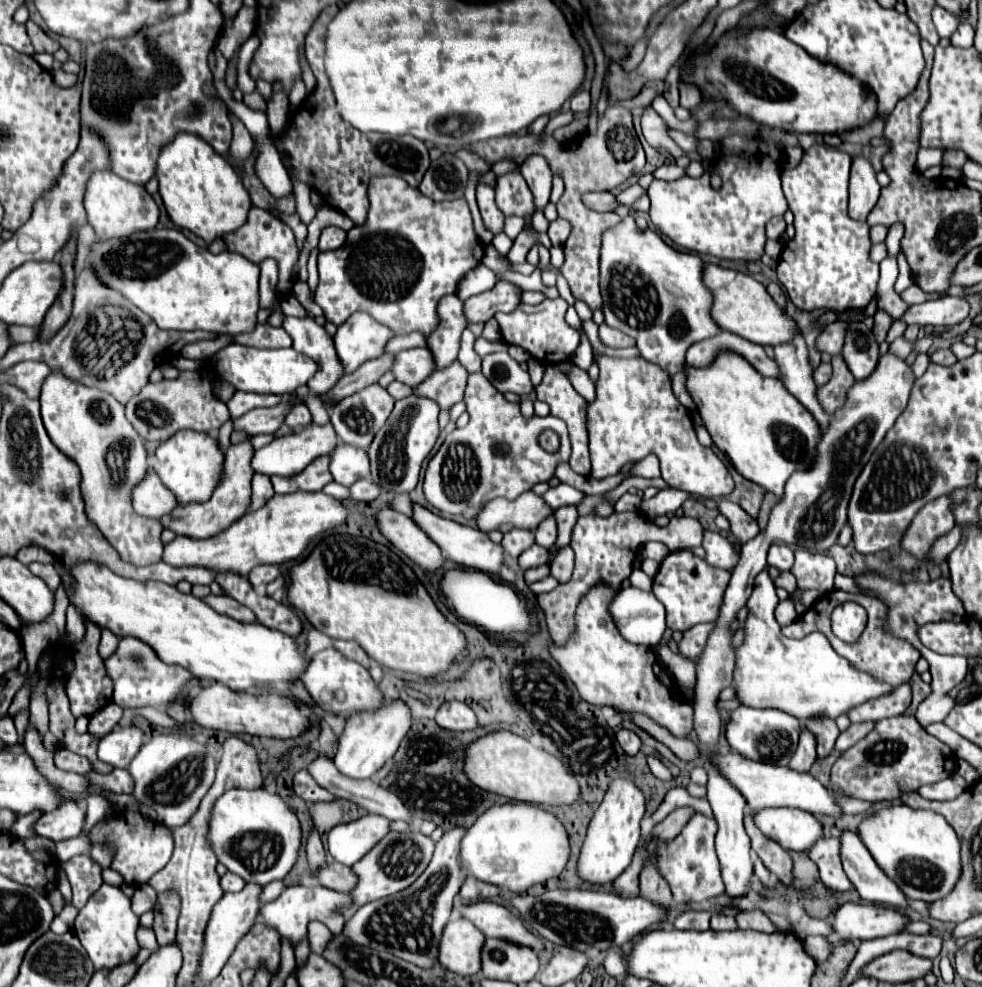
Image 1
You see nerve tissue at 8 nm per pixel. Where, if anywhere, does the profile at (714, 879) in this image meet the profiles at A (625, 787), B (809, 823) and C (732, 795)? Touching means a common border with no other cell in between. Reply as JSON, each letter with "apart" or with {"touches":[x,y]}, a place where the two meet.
{"A":{"touches":[631,859]},"B":"apart","C":{"touches":[717,856]}}

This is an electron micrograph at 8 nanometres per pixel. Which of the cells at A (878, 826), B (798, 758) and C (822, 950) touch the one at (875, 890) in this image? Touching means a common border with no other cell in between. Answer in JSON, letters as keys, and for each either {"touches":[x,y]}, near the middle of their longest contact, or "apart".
{"A":{"touches":[880,867]},"B":"apart","C":"apart"}

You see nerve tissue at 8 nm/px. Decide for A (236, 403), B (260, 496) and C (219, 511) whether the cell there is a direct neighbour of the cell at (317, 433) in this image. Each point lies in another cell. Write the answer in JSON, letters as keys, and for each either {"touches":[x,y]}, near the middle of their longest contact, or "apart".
{"A":"apart","B":{"touches":[263,473]},"C":{"touches":[251,463]}}

